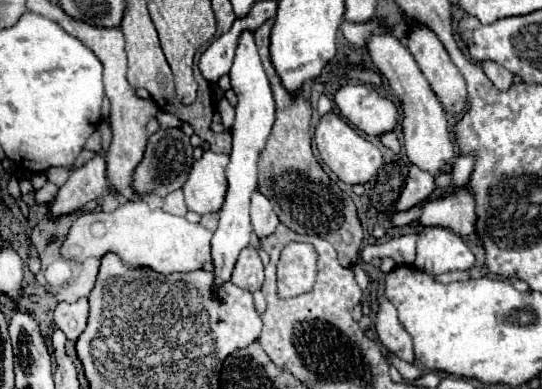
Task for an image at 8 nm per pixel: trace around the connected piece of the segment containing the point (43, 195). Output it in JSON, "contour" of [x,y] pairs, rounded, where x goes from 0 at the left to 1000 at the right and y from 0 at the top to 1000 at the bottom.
{"contour":[[[83,468],[79,483],[72,483],[68,494],[65,494],[65,514],[68,524],[90,524],[98,509],[101,509],[101,499],[105,499],[107,481],[101,473],[94,473],[94,468]]]}

